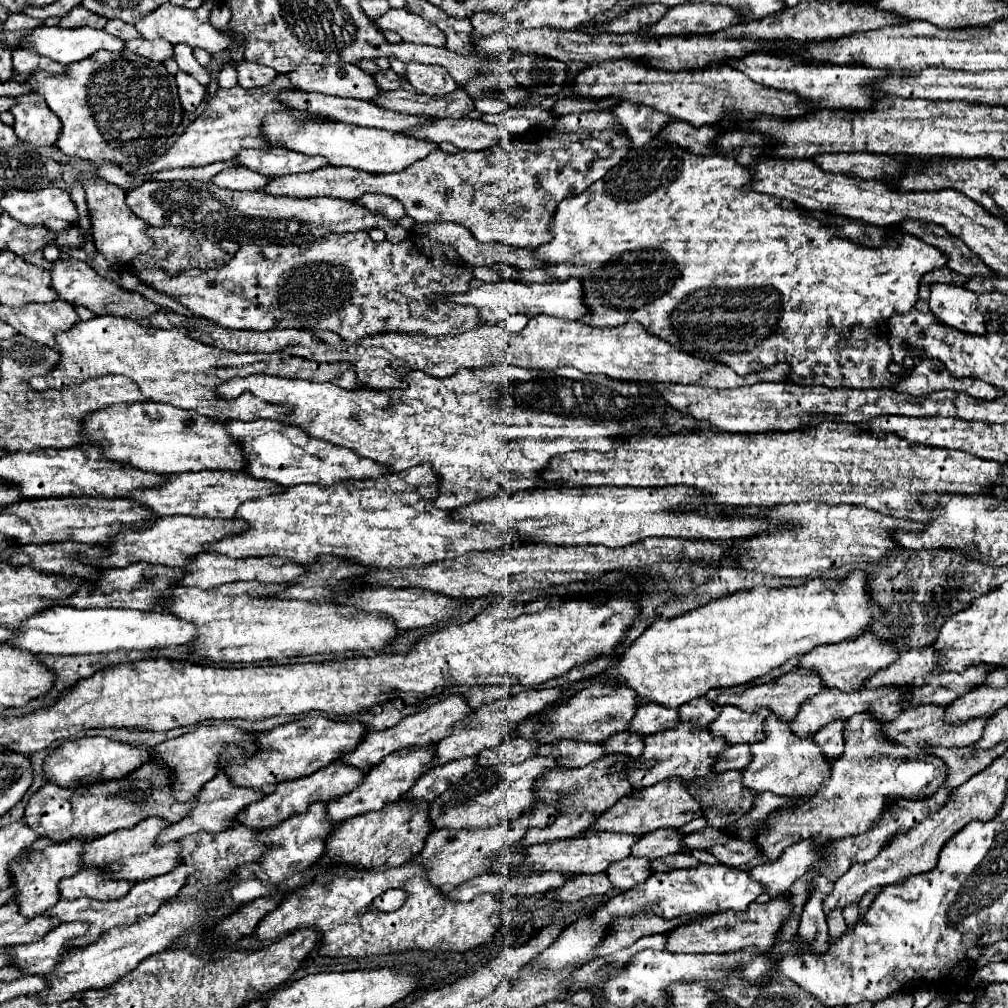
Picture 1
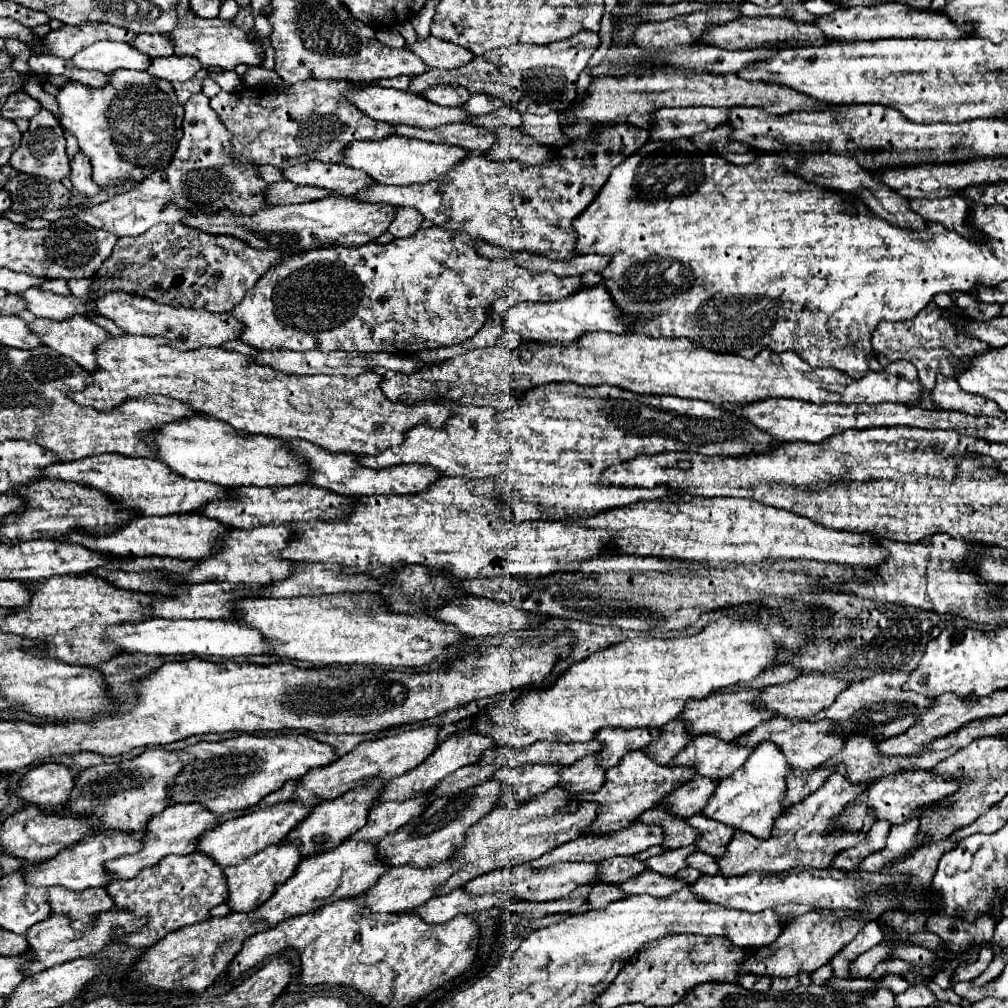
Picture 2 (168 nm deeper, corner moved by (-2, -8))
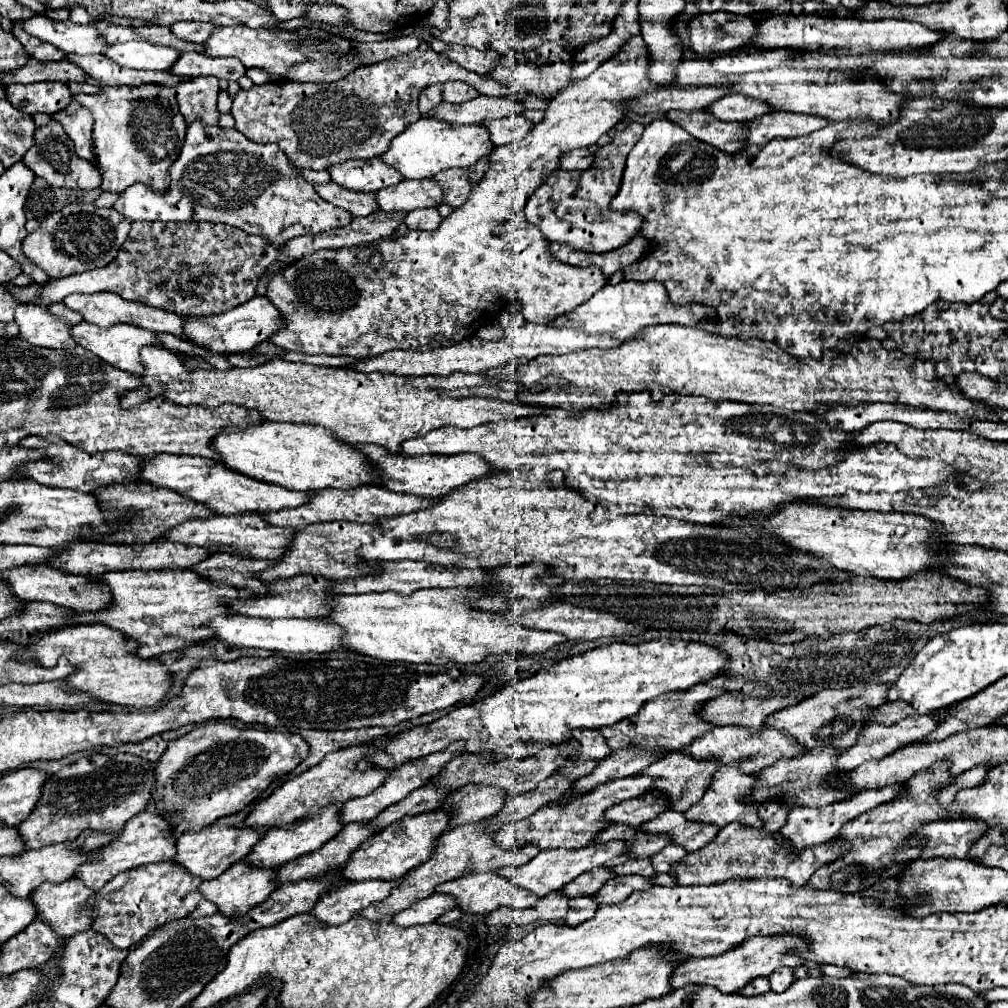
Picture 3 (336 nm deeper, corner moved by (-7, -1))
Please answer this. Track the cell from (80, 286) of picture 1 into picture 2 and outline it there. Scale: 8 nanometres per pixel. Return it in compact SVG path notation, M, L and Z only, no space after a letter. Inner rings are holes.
M112 291L104 297L96 297L98 311L112 319L118 327L122 327L130 335L158 335L166 337L174 349L190 351L198 349L202 345L216 345L220 347L224 341L240 339L238 333L242 333L242 325L230 317L230 313L210 313L206 309L184 309L184 307L170 307L170 305L160 305L156 301L150 301L146 297L134 297L122 291Z

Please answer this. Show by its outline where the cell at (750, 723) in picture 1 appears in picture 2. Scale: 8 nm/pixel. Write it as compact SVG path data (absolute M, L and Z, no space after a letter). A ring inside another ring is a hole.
M702 735L690 741L670 765L694 765L698 775L720 781L730 777L734 769L742 767L752 751L752 747L734 747L734 743L724 743L712 735Z

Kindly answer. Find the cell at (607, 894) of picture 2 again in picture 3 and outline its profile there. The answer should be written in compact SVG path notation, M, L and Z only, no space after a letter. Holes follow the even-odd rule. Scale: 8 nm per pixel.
M585 894L585 896L571 898L565 922L571 922L571 926L577 926L579 922L585 922L587 918L593 918L595 910L599 910L595 894Z

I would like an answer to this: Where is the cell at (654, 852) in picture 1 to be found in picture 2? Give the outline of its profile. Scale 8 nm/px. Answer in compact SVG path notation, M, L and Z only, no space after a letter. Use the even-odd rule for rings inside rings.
M612 857L610 861L600 863L602 873L598 875L598 881L614 881L614 883L624 883L630 877L642 873L646 865L642 861L636 861L634 857Z

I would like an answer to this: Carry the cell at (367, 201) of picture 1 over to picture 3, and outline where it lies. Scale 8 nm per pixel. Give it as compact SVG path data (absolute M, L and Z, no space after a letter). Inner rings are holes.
M419 208L411 210L403 222L411 230L435 230L441 224L441 216L437 208Z

